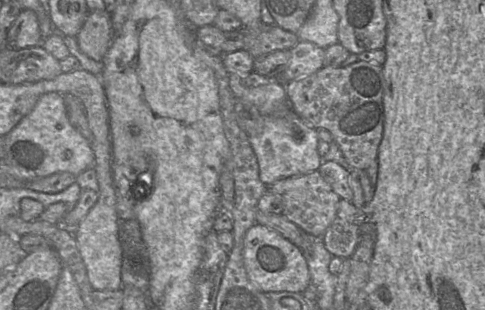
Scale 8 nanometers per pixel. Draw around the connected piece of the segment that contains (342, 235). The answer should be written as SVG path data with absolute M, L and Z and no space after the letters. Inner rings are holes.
M341 199L335 220L322 236L326 249L341 258L351 258L359 237L372 230L367 215L351 202Z

